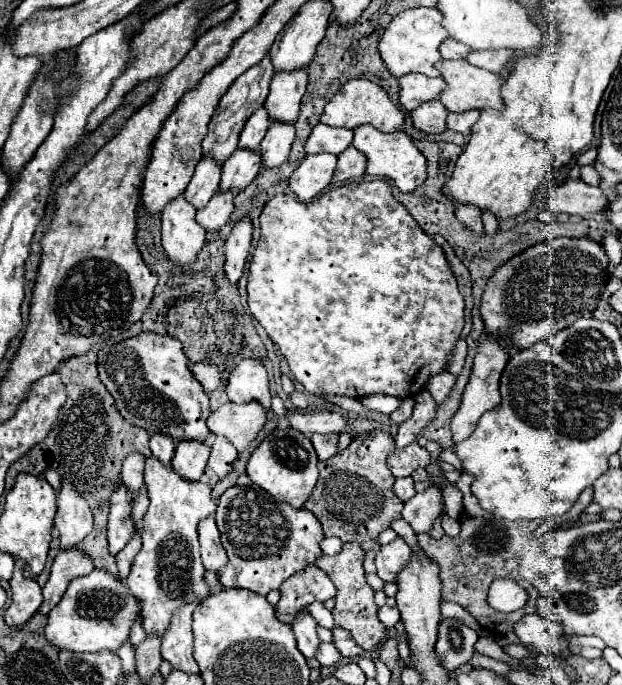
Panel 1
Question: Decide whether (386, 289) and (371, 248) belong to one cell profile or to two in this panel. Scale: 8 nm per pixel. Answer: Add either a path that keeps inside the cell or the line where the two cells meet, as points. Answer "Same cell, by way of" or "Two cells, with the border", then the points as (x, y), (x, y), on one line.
Same cell, by way of (386, 280)

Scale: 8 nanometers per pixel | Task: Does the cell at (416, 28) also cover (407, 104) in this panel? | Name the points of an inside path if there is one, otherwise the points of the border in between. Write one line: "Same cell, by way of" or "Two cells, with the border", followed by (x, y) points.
Two cells, with the border (398, 79), (402, 76), (411, 73), (424, 74), (424, 76), (429, 77), (440, 77)

